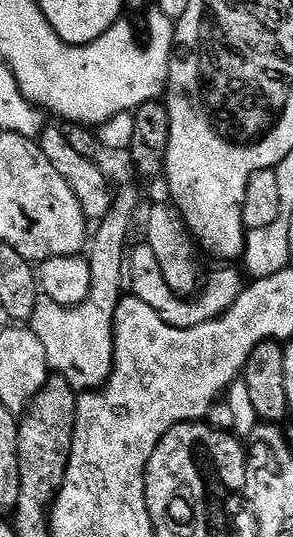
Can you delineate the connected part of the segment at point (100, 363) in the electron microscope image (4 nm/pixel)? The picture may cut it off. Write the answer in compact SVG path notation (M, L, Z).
M123 190L114 195L111 211L98 223L99 231L94 231L89 242L89 261L91 263L91 287L89 296L76 306L62 306L53 300L40 297L39 308L33 312L29 323L31 330L41 340L45 348L47 365L58 377L69 380L76 392L90 392L107 385L115 363L115 317L117 304L125 297L125 255L128 253L127 237L131 234L131 221L139 206L139 194L135 190Z

